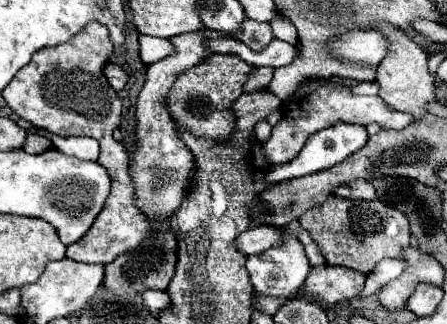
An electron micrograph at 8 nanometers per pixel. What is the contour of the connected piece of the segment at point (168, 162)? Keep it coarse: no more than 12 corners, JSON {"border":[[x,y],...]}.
{"border":[[198,33],[148,67],[128,173],[150,223],[170,219],[194,185],[196,159],[164,99],[208,55]]}

